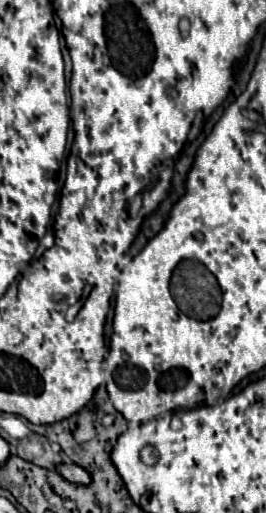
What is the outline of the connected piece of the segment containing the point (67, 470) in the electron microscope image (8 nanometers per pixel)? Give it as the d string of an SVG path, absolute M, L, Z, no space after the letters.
M59 464L55 470L69 482L83 484L83 486L91 484L91 474L87 470L83 470L81 466L77 466L77 464Z

